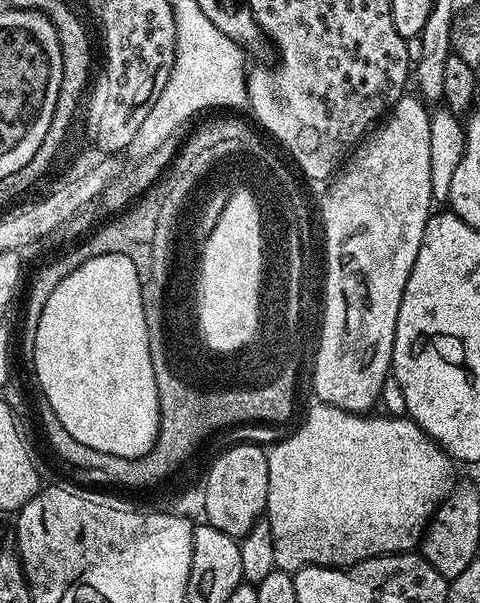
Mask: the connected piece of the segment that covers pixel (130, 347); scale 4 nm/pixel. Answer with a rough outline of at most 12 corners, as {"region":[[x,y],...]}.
{"region":[[124,254],[49,295],[32,360],[64,431],[156,443],[160,395]]}

